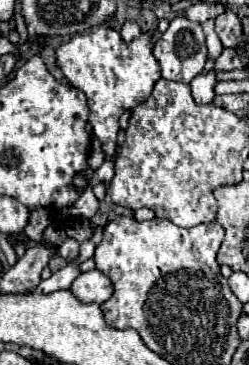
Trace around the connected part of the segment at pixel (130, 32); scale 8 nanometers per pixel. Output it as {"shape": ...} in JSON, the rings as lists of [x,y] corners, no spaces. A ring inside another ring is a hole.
{"shape":[[[126,21],[124,27],[122,27],[122,31],[120,31],[120,35],[122,35],[122,41],[130,43],[134,37],[140,35],[140,27],[136,23],[132,23],[132,21]]]}

